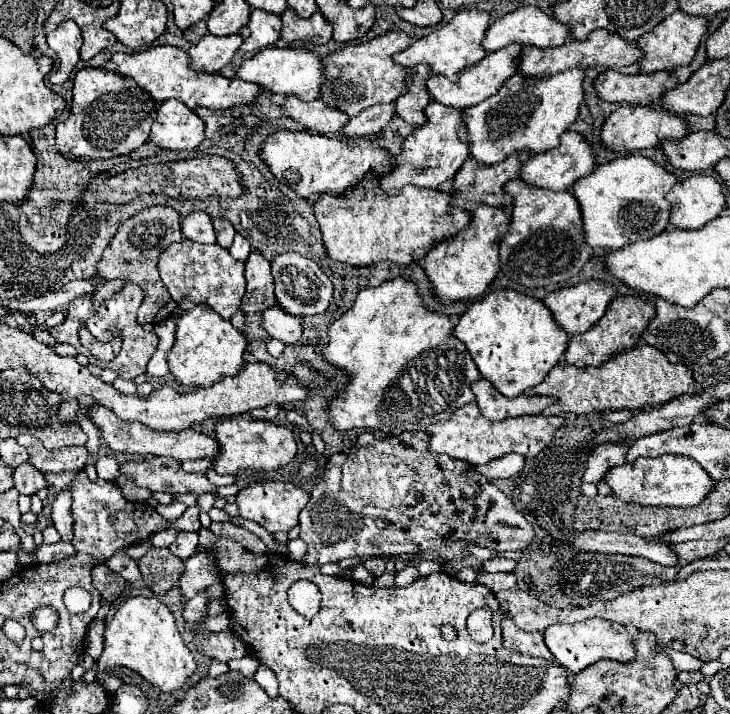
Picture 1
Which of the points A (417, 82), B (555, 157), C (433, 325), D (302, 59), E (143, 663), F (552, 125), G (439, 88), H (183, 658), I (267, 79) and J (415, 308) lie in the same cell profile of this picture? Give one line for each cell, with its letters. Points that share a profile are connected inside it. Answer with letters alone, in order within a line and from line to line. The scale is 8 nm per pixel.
A
B
C J
D I
E H
F
G

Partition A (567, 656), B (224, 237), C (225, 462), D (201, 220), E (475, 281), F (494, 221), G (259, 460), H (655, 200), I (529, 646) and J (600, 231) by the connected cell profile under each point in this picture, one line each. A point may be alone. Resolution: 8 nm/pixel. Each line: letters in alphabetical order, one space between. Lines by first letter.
A
B
C G
D
E F
H J
I

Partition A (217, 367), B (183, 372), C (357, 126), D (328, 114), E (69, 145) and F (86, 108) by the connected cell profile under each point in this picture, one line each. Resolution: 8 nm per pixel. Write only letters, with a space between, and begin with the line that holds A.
A B
C
D
E F

